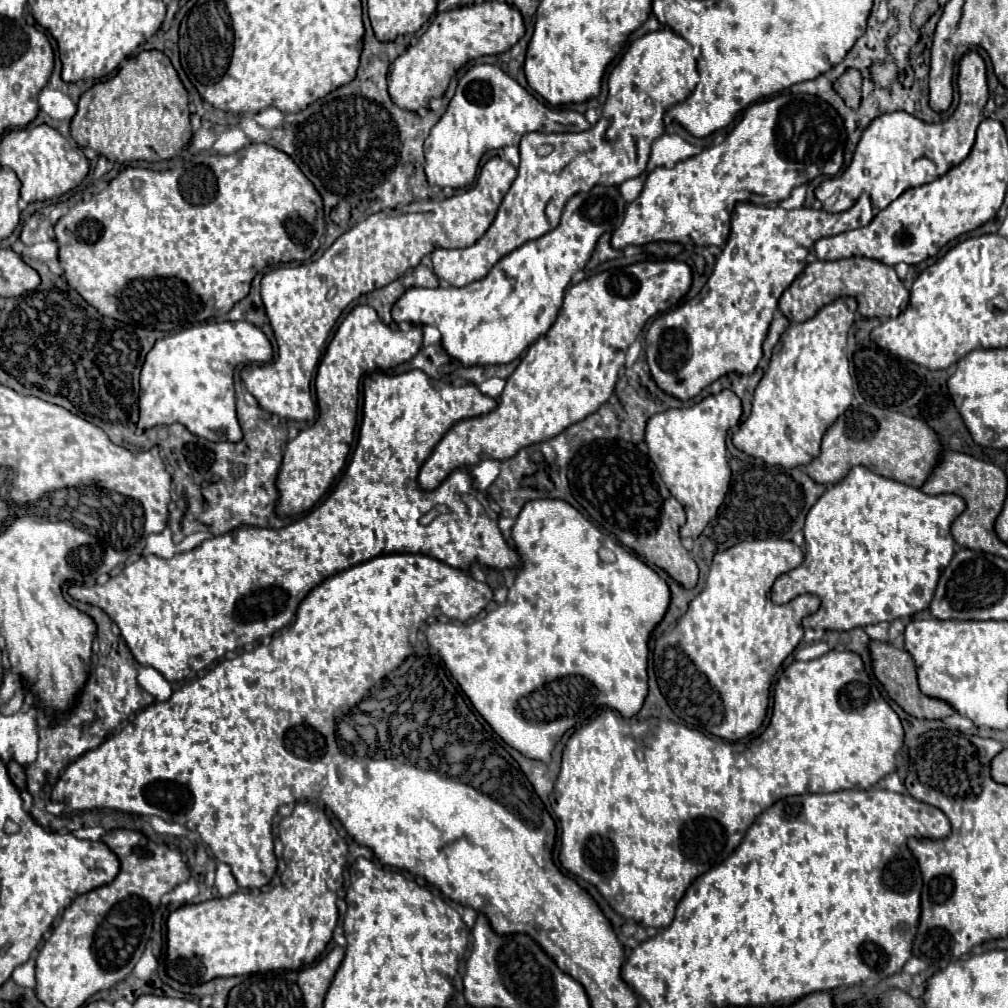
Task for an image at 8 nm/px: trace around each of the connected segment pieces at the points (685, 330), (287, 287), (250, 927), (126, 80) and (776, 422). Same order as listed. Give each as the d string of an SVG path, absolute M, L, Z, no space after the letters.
M862 194L850 210L840 214L738 202L732 214L730 238L702 292L676 310L660 314L648 328L646 360L656 384L666 394L688 400L728 372L752 374L762 358L762 342L778 308L778 298L804 270L812 244L826 234L866 226L873 217L868 194Z
M494 156L482 166L476 186L470 188L468 192L456 194L456 196L442 201L433 200L435 199L433 191L434 189L437 191L438 188L428 184L430 198L416 194L420 200L412 198L412 202L408 202L408 204L400 204L396 208L388 208L388 210L371 214L366 220L358 222L348 232L344 232L316 262L276 268L276 270L270 270L268 274L264 274L264 278L262 278L262 300L264 300L264 308L266 308L270 326L274 330L276 342L278 342L278 360L268 362L268 364L244 366L242 372L240 372L240 378L246 386L246 390L270 414L276 414L276 416L286 418L286 420L312 420L314 414L316 414L316 406L314 406L312 394L310 394L310 380L312 380L312 374L316 372L318 362L322 358L328 334L334 328L342 310L352 300L360 298L362 294L394 282L396 278L406 274L408 268L416 268L420 264L422 256L430 254L436 248L466 248L466 246L472 246L492 224L496 210L498 210L504 194L512 186L514 178L516 178L516 168L510 162Z
M298 804L292 814L288 818L284 818L278 824L278 836L284 844L284 862L286 862L286 870L282 872L282 885L274 886L268 892L236 892L228 898L214 898L208 902L200 902L200 904L188 904L182 906L178 910L174 910L168 920L166 920L166 974L170 978L174 978L176 982L182 984L190 984L190 986L200 986L204 982L210 982L212 978L222 978L222 976L242 976L242 974L256 974L256 972L266 972L266 970L298 970L304 964L312 964L328 946L328 942L332 940L332 930L338 922L338 908L336 908L336 898L338 898L338 890L344 882L344 866L348 862L348 846L344 842L344 838L336 832L336 828L330 824L328 816L324 814L324 810L316 808L316 804Z
M144 50L128 58L112 78L86 90L72 118L72 138L112 162L158 162L178 156L192 138L192 124L188 92L168 56Z
M842 296L832 304L818 310L818 314L802 324L790 324L788 330L782 334L780 342L772 350L770 366L764 372L762 380L756 386L754 400L752 400L752 414L746 422L740 424L740 430L732 434L732 442L738 450L746 452L748 456L762 458L766 464L772 466L806 466L820 454L820 440L828 426L836 422L838 416L846 412L846 408L854 400L854 378L850 373L850 361L846 358L844 348L847 346L848 332L854 314L856 314L856 298Z

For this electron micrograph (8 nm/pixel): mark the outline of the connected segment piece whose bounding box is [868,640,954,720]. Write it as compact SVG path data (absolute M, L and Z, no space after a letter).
M870 640L868 650L870 650L870 656L872 656L872 672L874 672L874 676L886 688L888 696L904 712L908 712L908 714L912 714L912 716L916 716L920 720L922 718L940 720L940 718L946 718L946 716L950 716L954 712L954 708L948 706L946 702L936 700L936 698L928 698L926 694L920 692L918 680L916 680L916 674L914 674L914 660L912 660L912 656L906 650L898 650L890 642L878 642L878 640Z

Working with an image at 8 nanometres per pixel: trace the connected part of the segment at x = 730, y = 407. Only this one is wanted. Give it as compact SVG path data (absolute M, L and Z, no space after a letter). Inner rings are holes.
M722 390L720 394L712 394L690 408L670 408L654 414L646 422L644 440L648 444L648 454L670 494L686 510L686 524L680 528L682 538L698 538L724 502L730 486L730 466L726 460L724 440L728 428L738 424L740 414L740 398L732 390Z

